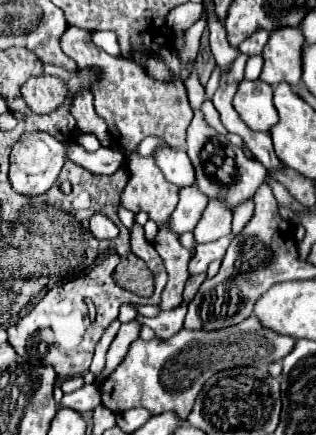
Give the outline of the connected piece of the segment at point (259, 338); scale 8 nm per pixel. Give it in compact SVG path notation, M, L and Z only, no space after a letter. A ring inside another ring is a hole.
M253 316L237 326L217 332L195 332L183 328L169 340L135 340L117 370L109 378L105 378L105 382L101 382L101 400L103 406L115 414L143 407L153 415L173 410L181 414L181 418L187 418L201 386L215 372L233 366L265 366L271 362L279 362L285 354L289 354L289 350L293 350L293 346L293 338L285 338L273 334L271 330L265 330Z

